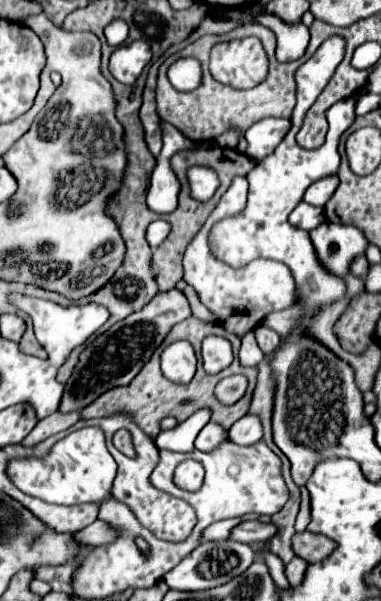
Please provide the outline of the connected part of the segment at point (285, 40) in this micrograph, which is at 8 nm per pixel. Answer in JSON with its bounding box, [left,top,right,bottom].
[259,16,309,62]

